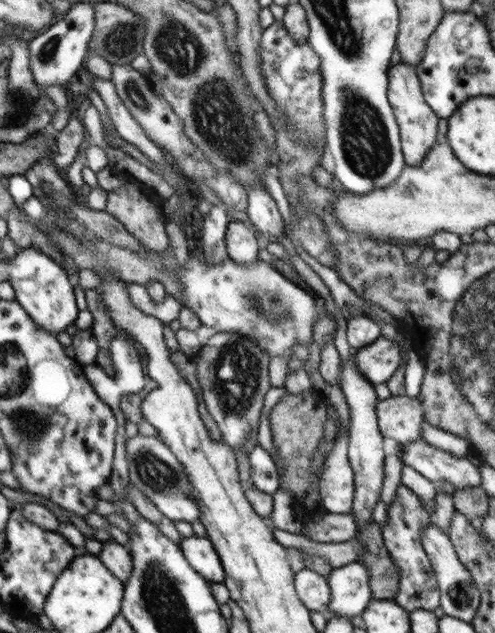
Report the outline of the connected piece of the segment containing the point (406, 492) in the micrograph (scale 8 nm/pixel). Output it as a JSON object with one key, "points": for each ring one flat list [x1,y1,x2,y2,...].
{"points":[[401,483,393,501,388,506,387,523,381,528,386,550,398,567,399,589,393,600,408,612,416,609,433,611,440,606,438,581,430,559,425,553,421,537,422,529,430,525,432,520,430,511,427,508,424,509,422,499]]}

